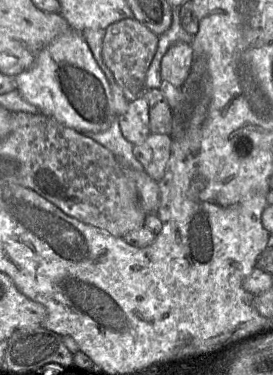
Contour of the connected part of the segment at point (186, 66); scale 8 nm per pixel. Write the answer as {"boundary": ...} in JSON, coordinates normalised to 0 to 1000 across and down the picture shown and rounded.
{"boundary":[[[648,112],[601,144],[586,171],[590,208],[663,232],[692,200],[711,133],[689,115]]]}

